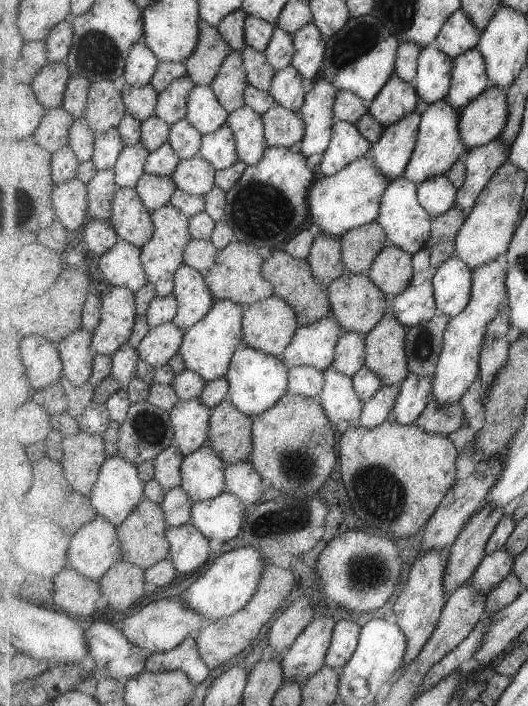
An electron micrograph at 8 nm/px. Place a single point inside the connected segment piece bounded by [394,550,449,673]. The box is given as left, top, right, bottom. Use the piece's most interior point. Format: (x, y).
(418, 608)

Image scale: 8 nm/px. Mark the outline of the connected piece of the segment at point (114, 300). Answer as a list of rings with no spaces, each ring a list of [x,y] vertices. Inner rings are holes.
[[[112,287],[101,298],[101,324],[94,331],[96,354],[113,355],[129,343],[136,327],[136,294],[125,287]]]

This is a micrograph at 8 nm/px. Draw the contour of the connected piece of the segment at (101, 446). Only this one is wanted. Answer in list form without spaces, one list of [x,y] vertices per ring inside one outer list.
[[[77,433],[64,437],[62,441],[63,456],[61,464],[65,468],[67,482],[80,494],[89,497],[97,485],[101,466],[108,458],[105,440],[101,435]]]

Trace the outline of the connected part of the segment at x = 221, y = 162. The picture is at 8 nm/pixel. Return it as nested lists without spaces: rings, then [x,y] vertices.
[[[226,124],[215,133],[203,135],[199,156],[211,162],[216,171],[235,165],[240,155],[237,154],[236,136],[232,127]]]

